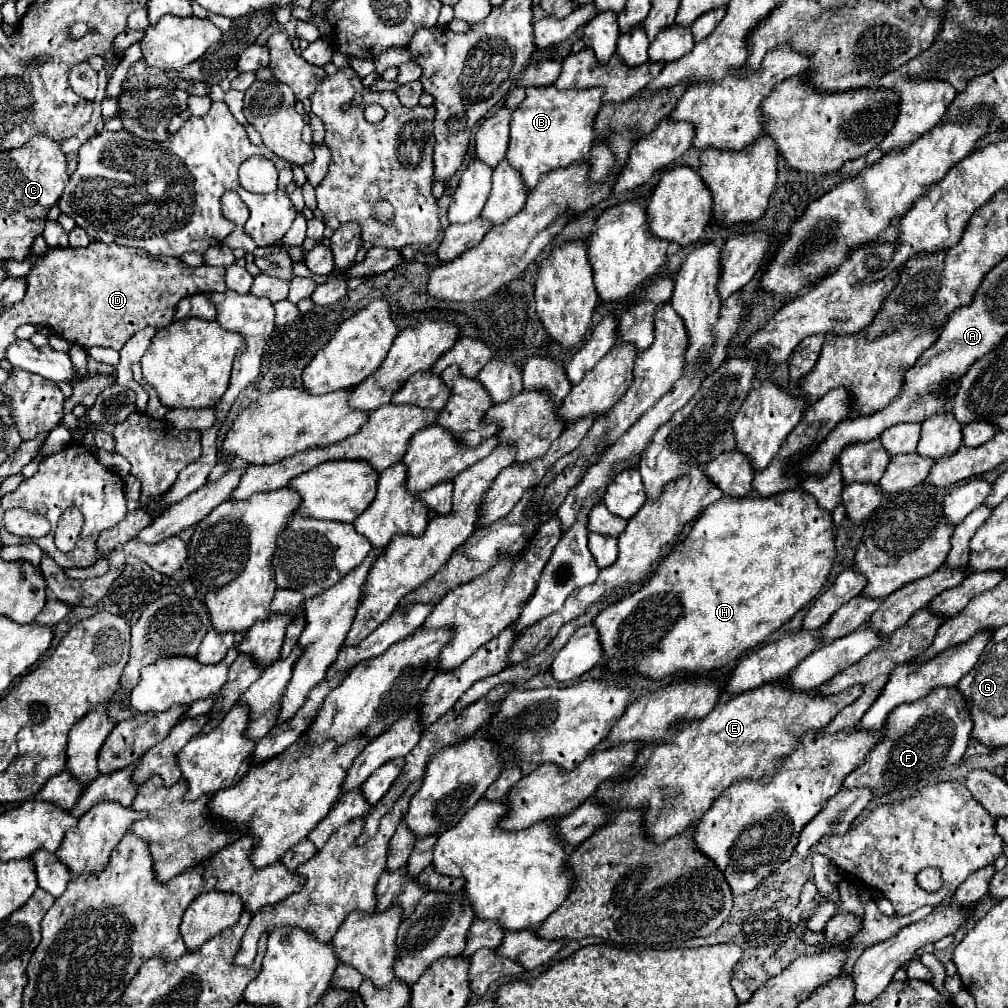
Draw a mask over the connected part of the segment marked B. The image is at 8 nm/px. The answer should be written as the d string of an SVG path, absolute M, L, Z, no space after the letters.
M554 85L528 87L526 99L512 113L510 147L506 159L516 167L528 189L534 189L540 175L568 167L574 161L584 161L590 155L594 141L594 121L602 107L604 89L566 89L558 91Z

